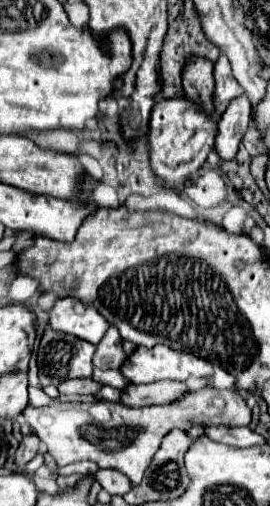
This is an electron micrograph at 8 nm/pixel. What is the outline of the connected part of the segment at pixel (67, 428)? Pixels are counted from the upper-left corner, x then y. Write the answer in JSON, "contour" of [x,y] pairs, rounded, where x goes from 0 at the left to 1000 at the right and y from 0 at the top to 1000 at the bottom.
{"contour":[[[726,769],[689,773],[667,789],[615,800],[563,800],[563,804],[467,804],[444,796],[407,792],[356,792],[356,796],[200,796],[170,804],[96,800],[81,812],[96,836],[133,852],[141,864],[178,883],[178,895],[200,903],[207,919],[259,919],[274,911],[348,911],[370,927],[430,927],[459,935],[489,962],[504,962],[541,923],[556,919],[570,895],[585,891],[600,864],[630,848],[696,852],[704,844],[778,844],[778,840],[844,840],[889,844],[919,840],[933,816],[911,792],[859,769]]]}

